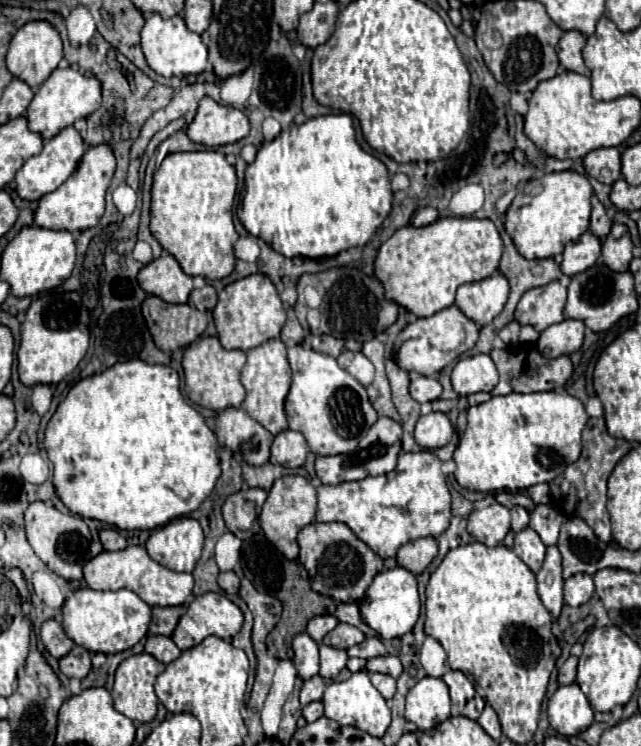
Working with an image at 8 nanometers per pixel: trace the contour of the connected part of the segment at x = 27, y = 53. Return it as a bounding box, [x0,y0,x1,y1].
[7,22,63,88]

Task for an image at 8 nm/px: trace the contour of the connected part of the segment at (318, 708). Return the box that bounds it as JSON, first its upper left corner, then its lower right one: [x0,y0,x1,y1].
[303,702,323,722]

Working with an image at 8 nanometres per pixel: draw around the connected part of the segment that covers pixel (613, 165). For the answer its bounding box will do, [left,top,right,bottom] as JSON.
[583,148,621,184]

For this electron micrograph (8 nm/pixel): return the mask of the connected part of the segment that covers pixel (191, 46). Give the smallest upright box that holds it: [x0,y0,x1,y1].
[141,14,207,76]

